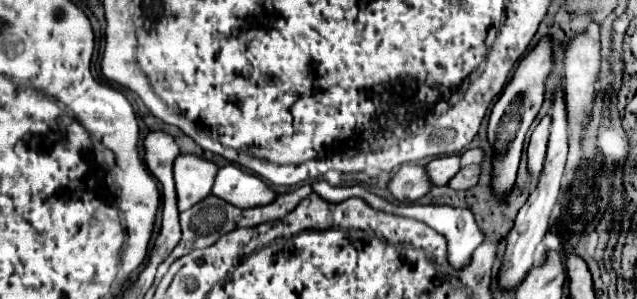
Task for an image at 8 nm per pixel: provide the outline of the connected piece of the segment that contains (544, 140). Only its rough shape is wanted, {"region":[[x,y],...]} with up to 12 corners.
{"region":[[545,116],[529,142],[528,168],[542,171],[551,117]]}

